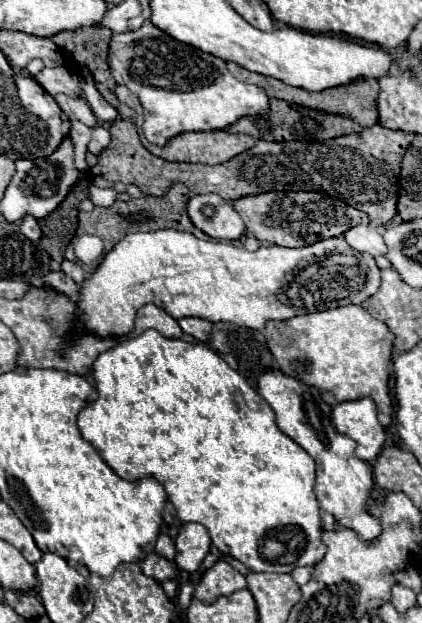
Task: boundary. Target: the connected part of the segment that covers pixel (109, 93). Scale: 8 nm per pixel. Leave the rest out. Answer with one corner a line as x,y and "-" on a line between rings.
76,28
70,32
56,34
52,42
72,56
70,60
72,68
88,66
96,76
96,88
100,90
100,94
120,112
122,118
130,120
136,116
136,112
132,112
130,116
130,108
122,104
114,94
116,80
112,78
112,72
108,66
110,38
112,38
112,32
108,28

